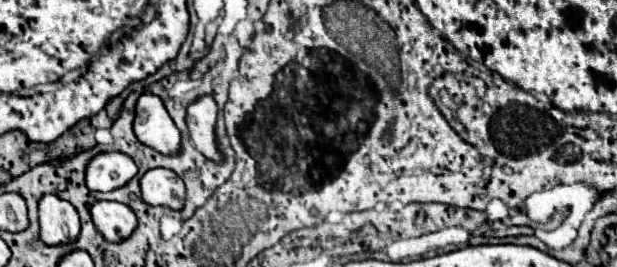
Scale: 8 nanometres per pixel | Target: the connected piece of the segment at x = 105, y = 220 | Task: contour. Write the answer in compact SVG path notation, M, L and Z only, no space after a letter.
M95 202L91 206L91 218L107 242L123 242L137 228L131 208L119 202Z

